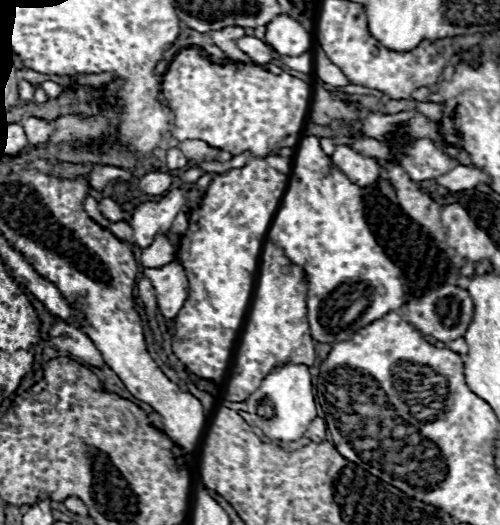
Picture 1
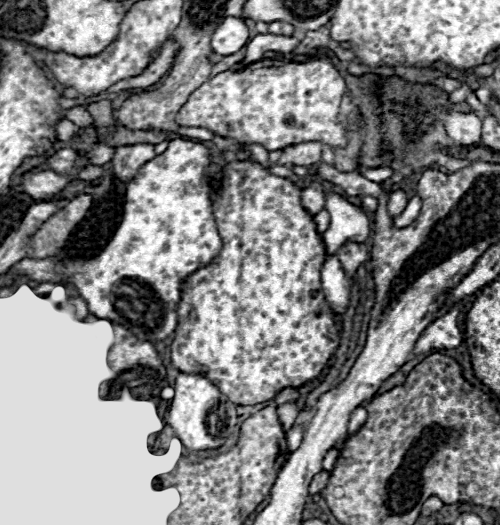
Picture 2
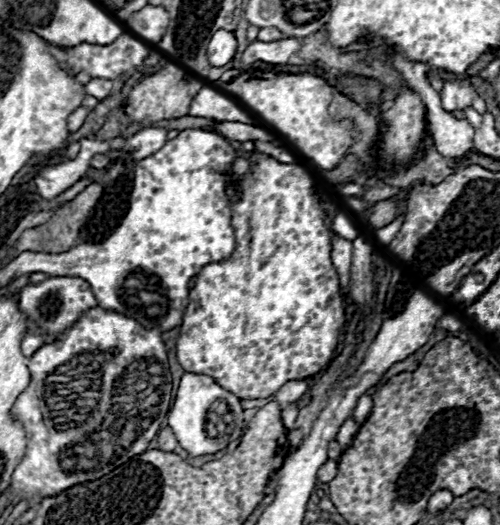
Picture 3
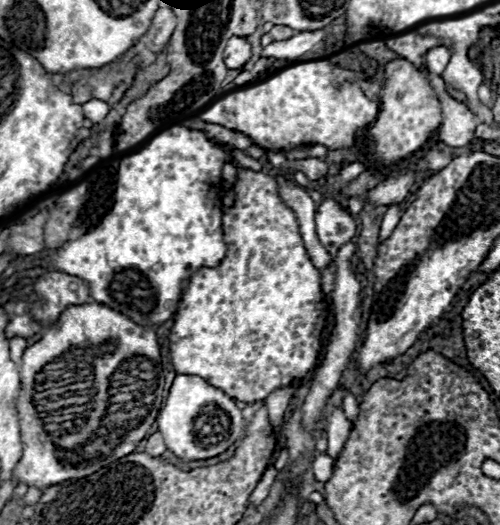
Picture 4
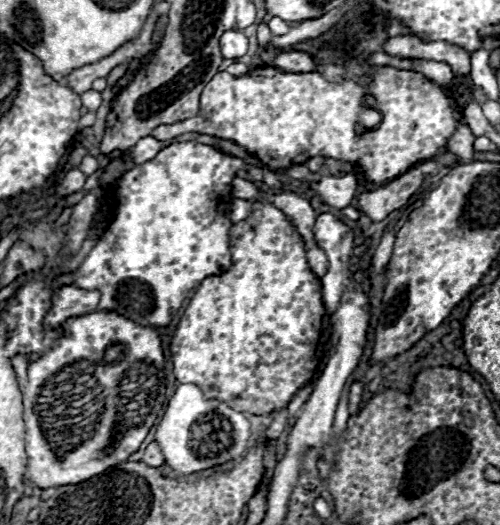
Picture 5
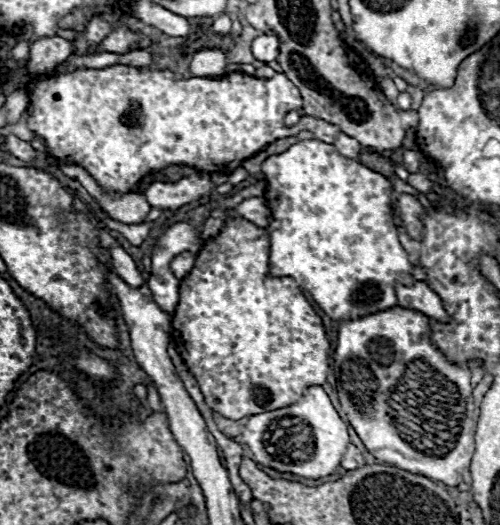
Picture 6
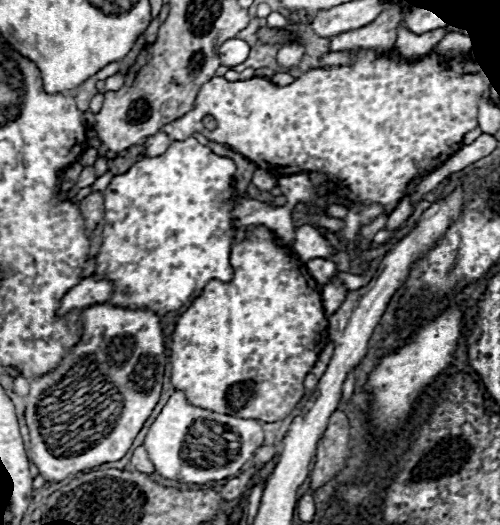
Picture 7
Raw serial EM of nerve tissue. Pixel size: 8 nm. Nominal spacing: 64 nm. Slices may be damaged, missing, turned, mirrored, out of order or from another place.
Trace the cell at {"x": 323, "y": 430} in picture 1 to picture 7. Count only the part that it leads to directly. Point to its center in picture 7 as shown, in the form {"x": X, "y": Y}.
{"x": 140, "y": 463}

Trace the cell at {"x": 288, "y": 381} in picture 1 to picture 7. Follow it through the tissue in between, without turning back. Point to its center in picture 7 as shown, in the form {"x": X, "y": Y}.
{"x": 187, "y": 445}

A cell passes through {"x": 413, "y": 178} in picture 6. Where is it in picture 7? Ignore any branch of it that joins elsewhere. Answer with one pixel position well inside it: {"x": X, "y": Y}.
{"x": 88, "y": 177}

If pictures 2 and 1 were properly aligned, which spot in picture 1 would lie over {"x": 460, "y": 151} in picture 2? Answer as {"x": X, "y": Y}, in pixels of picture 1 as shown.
{"x": 48, "y": 153}

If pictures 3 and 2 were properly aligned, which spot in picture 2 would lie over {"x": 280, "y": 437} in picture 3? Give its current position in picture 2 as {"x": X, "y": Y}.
{"x": 276, "y": 442}

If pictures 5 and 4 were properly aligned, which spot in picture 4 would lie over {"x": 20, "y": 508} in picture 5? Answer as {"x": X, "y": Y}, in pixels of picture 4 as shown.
{"x": 18, "y": 502}

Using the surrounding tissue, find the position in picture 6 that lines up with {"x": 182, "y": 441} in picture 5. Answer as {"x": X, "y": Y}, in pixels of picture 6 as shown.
{"x": 317, "y": 441}

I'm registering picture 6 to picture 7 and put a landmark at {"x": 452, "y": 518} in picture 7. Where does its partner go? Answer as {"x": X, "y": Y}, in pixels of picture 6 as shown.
{"x": 47, "y": 518}

